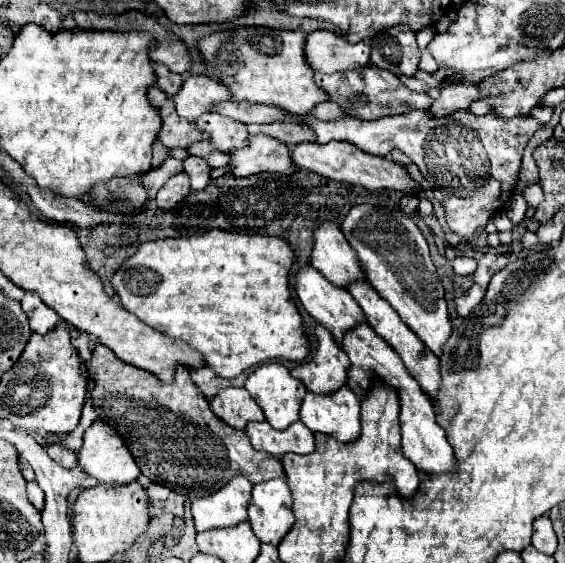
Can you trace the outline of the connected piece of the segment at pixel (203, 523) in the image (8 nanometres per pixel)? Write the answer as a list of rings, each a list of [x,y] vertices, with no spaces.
[[[237,475],[231,483],[209,497],[195,499],[191,503],[191,513],[195,519],[195,529],[209,531],[219,527],[235,527],[247,521],[247,509],[251,505],[253,483]]]

